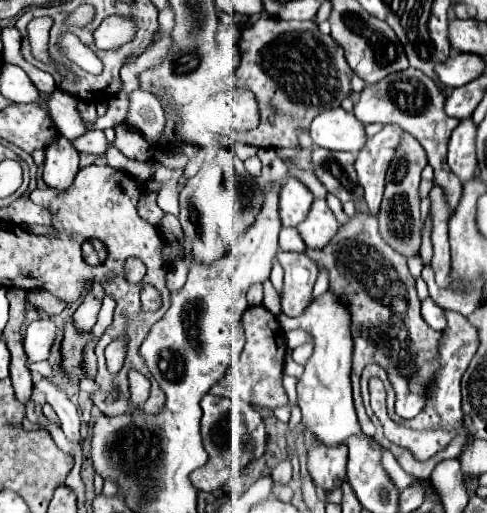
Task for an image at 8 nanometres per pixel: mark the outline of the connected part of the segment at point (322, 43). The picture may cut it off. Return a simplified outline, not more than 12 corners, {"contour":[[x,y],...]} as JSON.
{"contour":[[313,20],[241,32],[255,148],[297,148],[351,96],[343,48]]}

